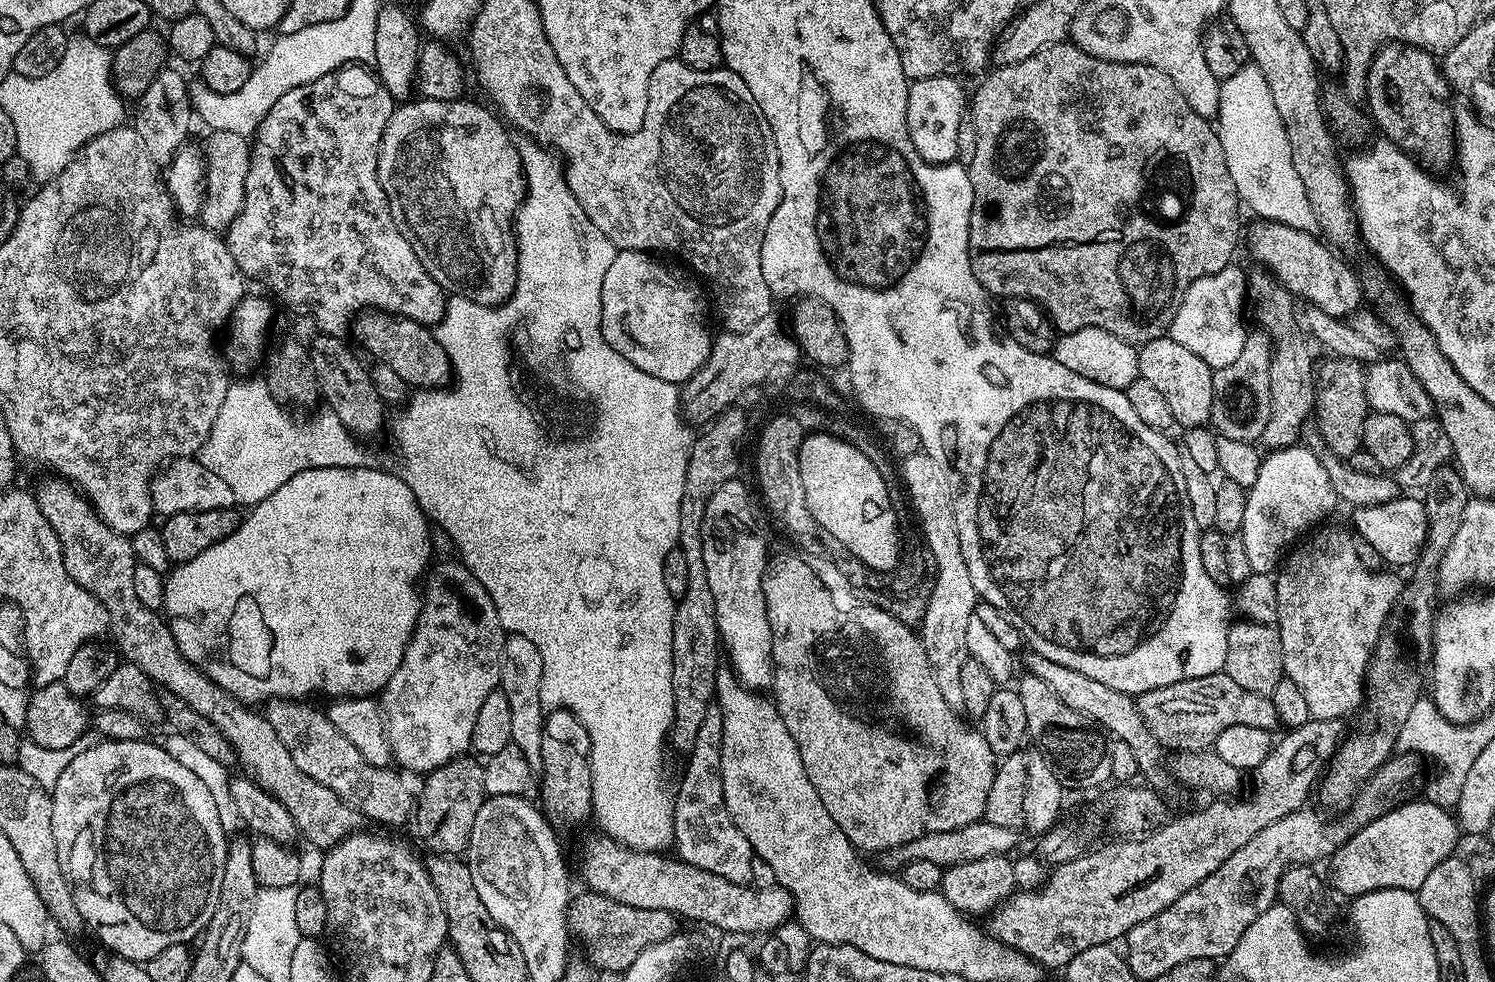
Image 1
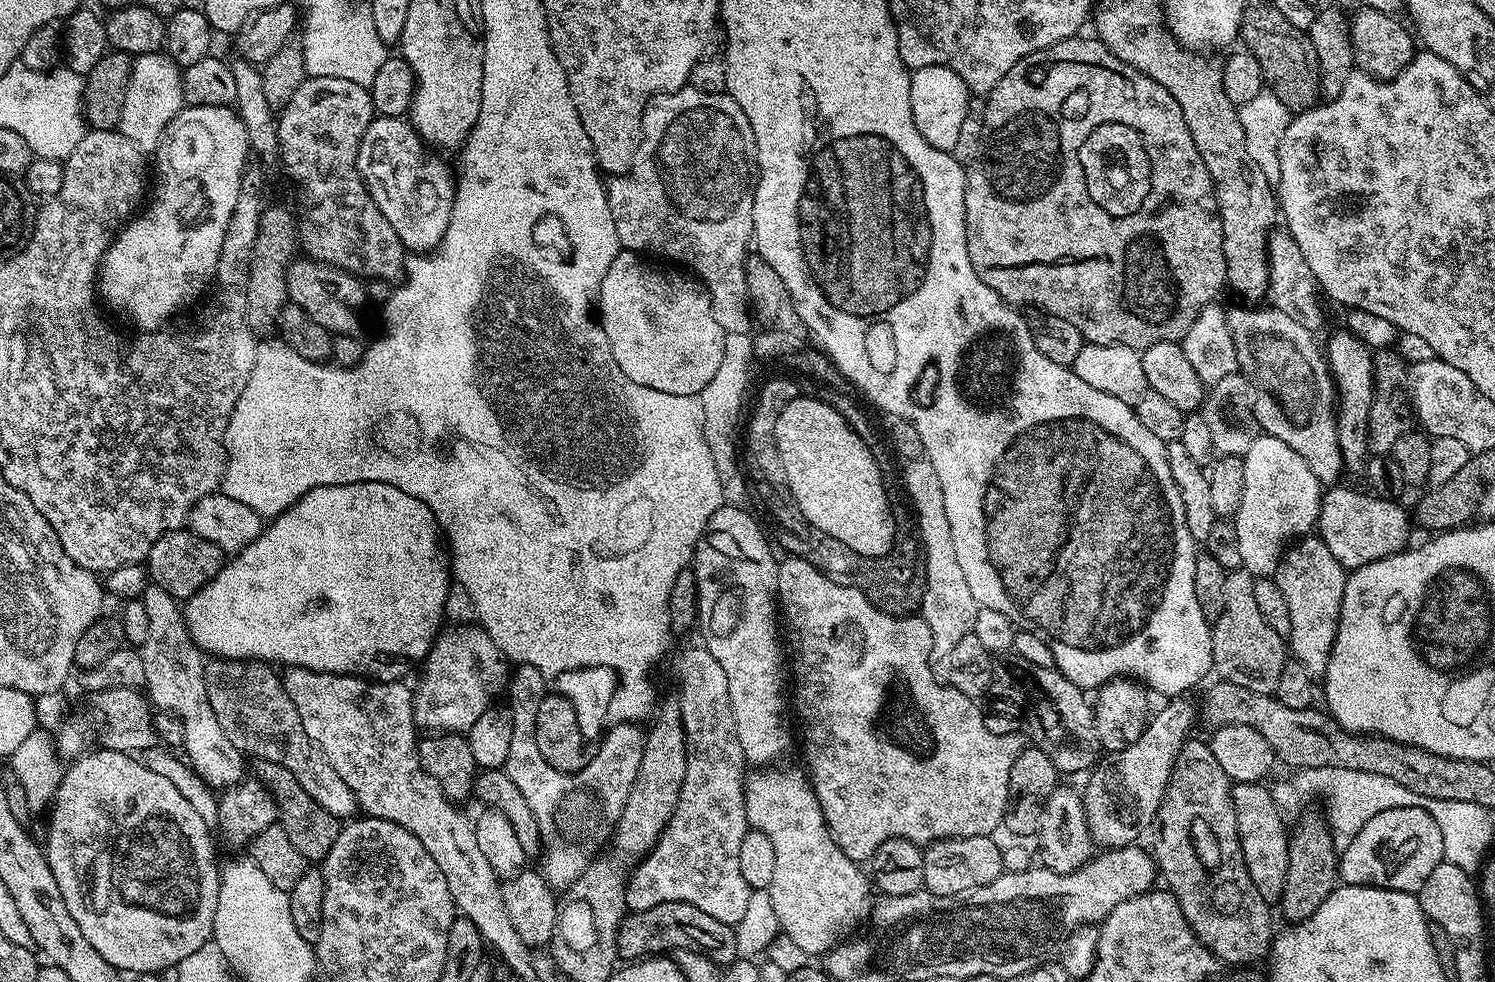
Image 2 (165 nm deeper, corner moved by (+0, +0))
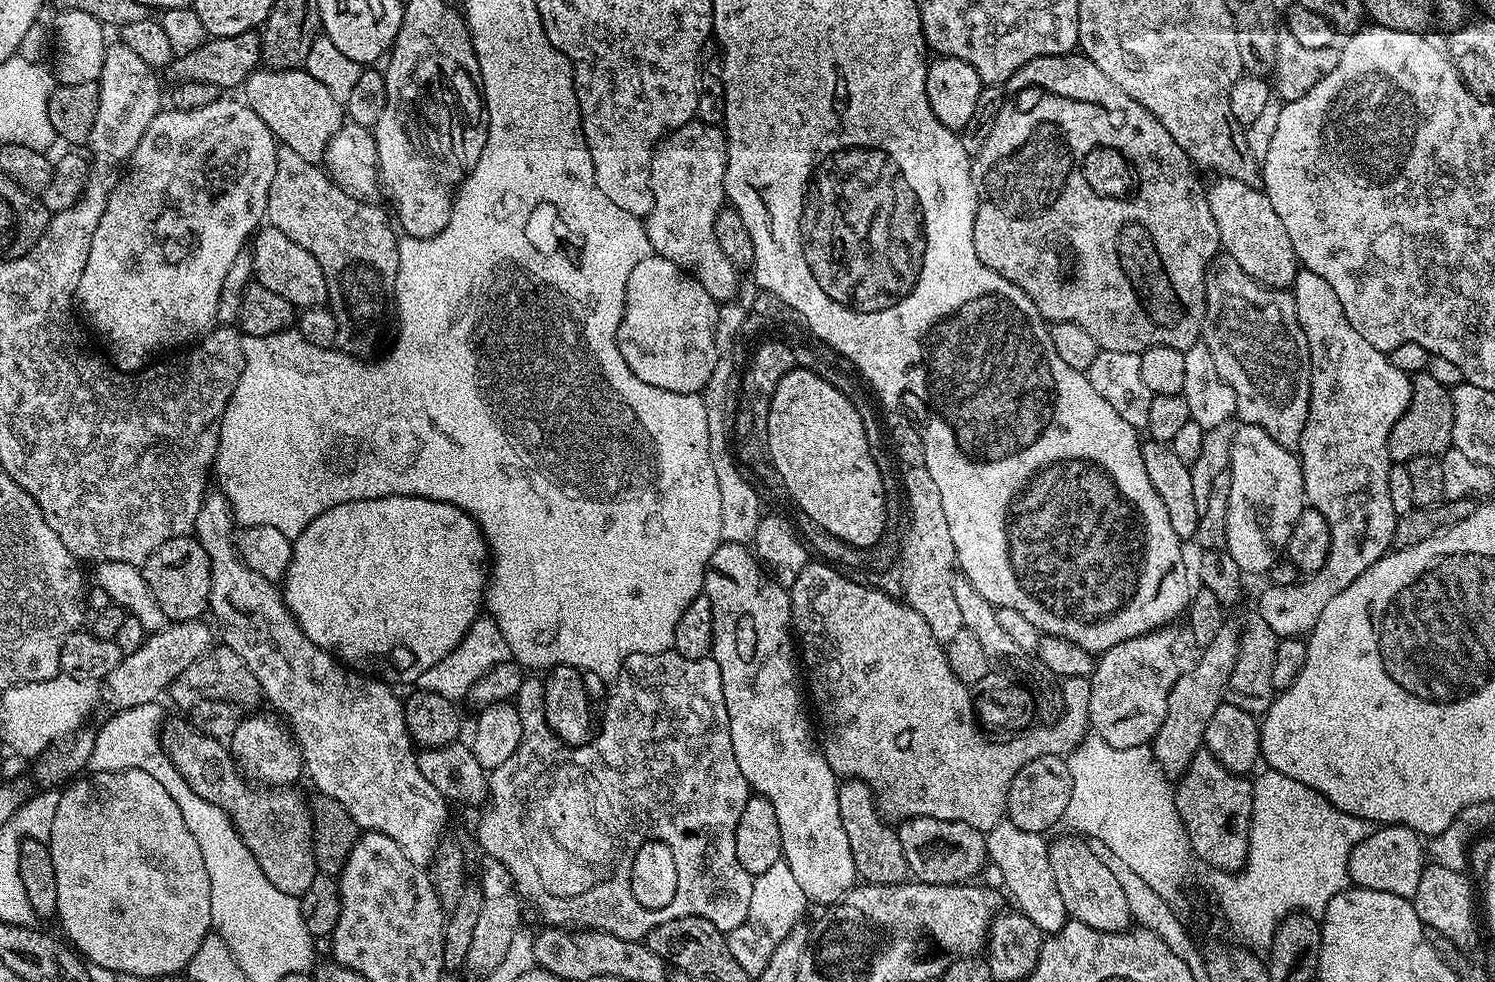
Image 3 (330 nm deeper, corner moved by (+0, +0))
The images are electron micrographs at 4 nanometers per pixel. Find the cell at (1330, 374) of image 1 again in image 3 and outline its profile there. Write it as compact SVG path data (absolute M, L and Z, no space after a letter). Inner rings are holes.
M1425 370L1411 377L1412 400L1407 410L1394 422L1388 435L1388 457L1393 464L1407 464L1416 456L1443 456L1447 448L1453 447L1454 406L1449 388Z

